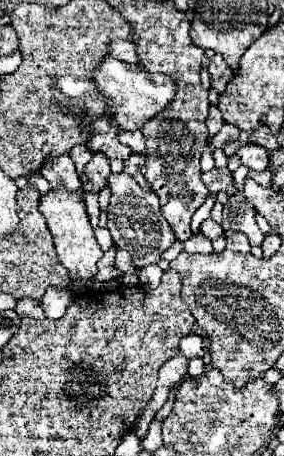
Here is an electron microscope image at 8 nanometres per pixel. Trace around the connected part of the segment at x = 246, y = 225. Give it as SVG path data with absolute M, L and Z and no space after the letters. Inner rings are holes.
M245 197L246 206L231 206L229 200L224 205L222 214L222 228L224 230L238 230L244 232L252 246L260 246L264 240L264 234L260 232L258 224L254 222L254 208Z

